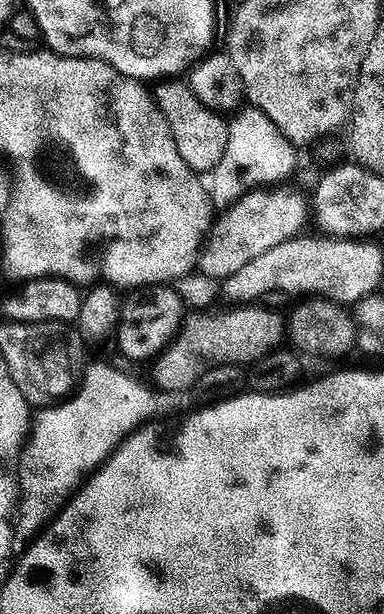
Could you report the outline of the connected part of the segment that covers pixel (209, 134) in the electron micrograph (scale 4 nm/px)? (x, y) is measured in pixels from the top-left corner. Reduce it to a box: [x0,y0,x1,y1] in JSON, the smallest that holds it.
[153,80,229,172]

